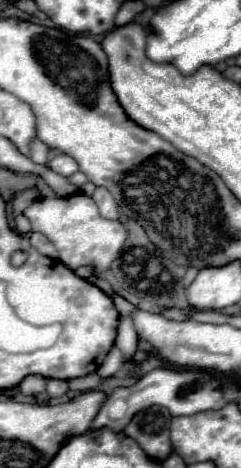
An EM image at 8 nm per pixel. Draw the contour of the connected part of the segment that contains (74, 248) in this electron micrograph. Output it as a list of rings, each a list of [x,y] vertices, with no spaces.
[[[81,193],[65,197],[63,205],[31,205],[23,211],[23,215],[31,221],[33,231],[43,233],[55,245],[59,251],[59,261],[69,269],[89,265],[97,267],[97,273],[103,273],[117,259],[125,243],[125,227],[121,221],[103,219],[97,211],[95,201]]]

